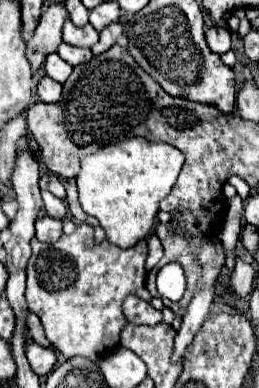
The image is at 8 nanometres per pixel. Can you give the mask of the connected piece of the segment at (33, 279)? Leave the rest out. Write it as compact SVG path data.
M78 225L72 235L62 235L58 243L40 243L38 239L32 239L32 257L28 261L28 285L26 285L26 301L28 309L42 319L44 331L52 347L58 351L62 359L70 359L74 355L88 357L92 361L98 361L104 353L110 353L118 347L120 331L124 327L124 313L122 313L122 301L128 295L144 297L144 301L150 301L152 295L146 289L146 263L148 257L148 245L146 241L138 241L138 245L130 249L118 249L110 245L110 241L102 241L102 245L94 243L94 229L90 225Z

